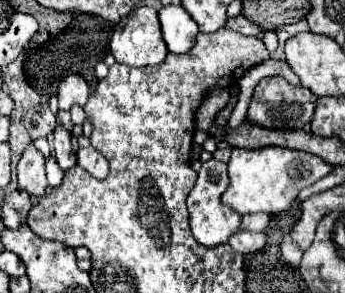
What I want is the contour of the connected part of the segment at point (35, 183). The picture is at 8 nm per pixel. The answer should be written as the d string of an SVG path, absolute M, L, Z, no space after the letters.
M29 144L17 164L19 172L19 190L29 192L33 198L39 198L47 190L47 178L45 178L45 158L35 148L35 144Z

